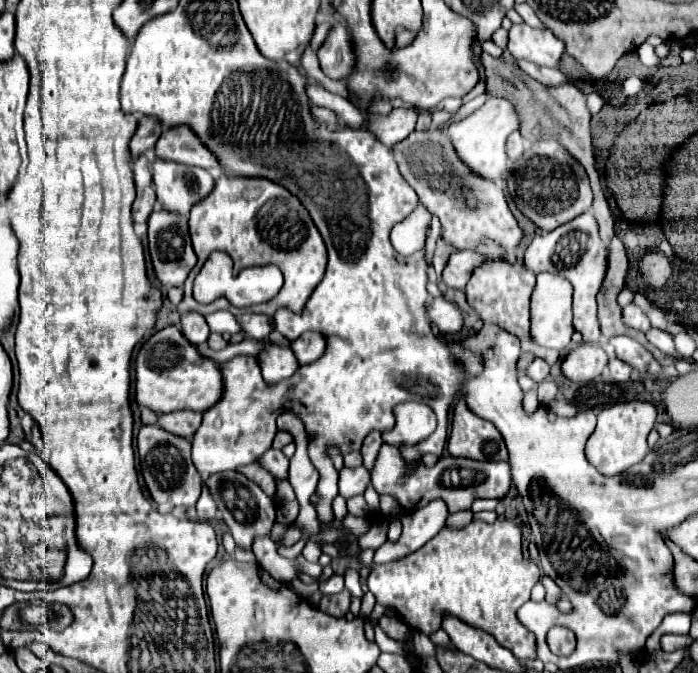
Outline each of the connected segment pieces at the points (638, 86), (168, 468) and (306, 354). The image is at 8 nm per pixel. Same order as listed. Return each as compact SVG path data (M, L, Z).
M630 76L626 78L622 84L621 89L629 98L634 97L644 86L643 79L637 76Z
M157 424L143 426L137 436L139 460L141 460L141 474L145 478L147 490L157 504L171 502L173 506L195 506L197 498L201 496L203 480L197 468L191 462L191 442L187 438L175 436L163 430Z
M303 332L297 340L291 342L291 348L299 364L309 364L325 352L325 336L321 332Z

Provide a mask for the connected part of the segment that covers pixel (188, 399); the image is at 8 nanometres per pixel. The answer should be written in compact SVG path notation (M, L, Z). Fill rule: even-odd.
M167 326L155 332L139 350L137 356L137 402L155 412L167 414L175 410L205 412L221 400L223 372L219 362L199 354L197 344L191 344L177 326Z

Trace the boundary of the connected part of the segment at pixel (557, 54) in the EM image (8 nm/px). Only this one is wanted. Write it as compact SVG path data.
M513 24L507 50L517 60L529 60L539 66L557 68L565 54L565 44L551 30L537 30L527 24Z

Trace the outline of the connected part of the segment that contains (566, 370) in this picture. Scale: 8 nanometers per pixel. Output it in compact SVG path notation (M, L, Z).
M579 344L563 360L563 374L575 382L597 378L607 366L607 354L599 344Z

